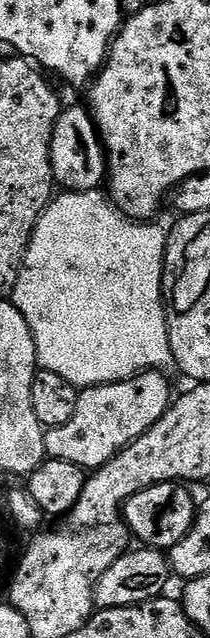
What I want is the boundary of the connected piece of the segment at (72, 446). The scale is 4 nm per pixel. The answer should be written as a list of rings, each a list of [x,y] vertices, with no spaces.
[[[160,370],[139,372],[129,380],[83,389],[74,418],[63,426],[45,431],[47,455],[53,460],[74,462],[74,466],[85,470],[95,470],[110,462],[122,449],[142,438],[173,403],[172,388],[164,376],[167,375]]]

